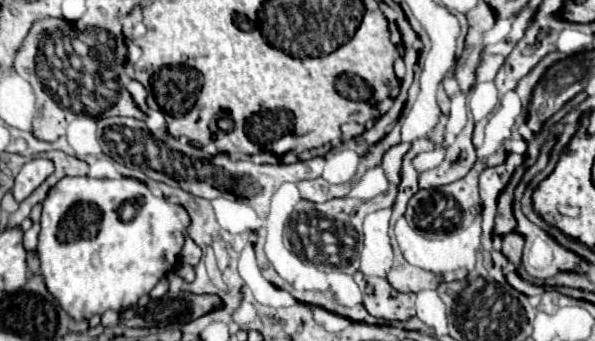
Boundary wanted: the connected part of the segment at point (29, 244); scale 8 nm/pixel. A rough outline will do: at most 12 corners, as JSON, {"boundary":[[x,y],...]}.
{"boundary":[[38,223],[24,233],[24,249],[36,249],[40,225]]}

